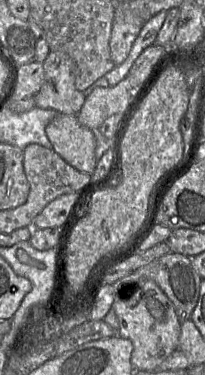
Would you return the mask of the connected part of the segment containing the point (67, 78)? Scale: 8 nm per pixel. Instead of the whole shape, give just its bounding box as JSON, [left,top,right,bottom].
[34,51,86,116]

